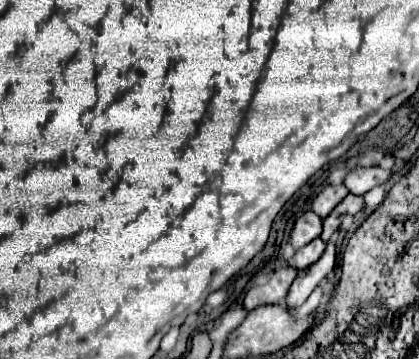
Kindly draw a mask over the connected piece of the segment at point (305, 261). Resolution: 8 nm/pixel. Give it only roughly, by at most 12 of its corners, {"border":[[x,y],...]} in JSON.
{"border":[[313,239],[289,259],[295,269],[305,269],[321,257],[325,243]]}

